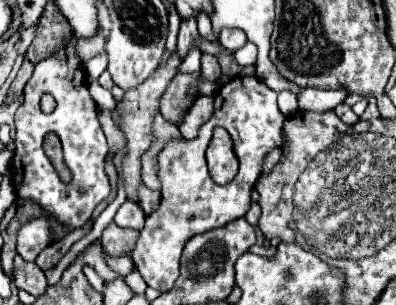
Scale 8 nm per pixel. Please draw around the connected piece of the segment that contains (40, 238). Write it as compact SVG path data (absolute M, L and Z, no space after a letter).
M45 218L31 220L23 224L17 232L17 252L23 256L27 262L35 262L39 252L49 246L49 222Z

